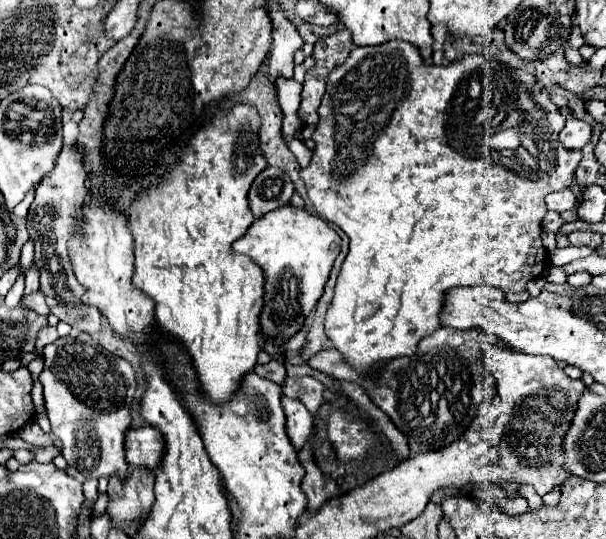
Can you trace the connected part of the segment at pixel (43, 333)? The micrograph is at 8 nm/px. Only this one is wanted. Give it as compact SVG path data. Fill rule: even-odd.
M47 326L38 332L36 335L36 349L39 354L39 358L43 359L42 349L44 345L48 345L48 343L52 343L59 337L57 333L56 327Z

